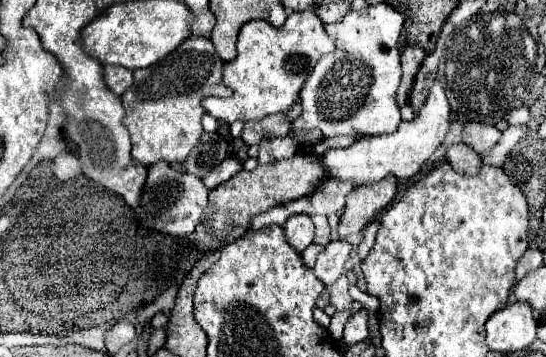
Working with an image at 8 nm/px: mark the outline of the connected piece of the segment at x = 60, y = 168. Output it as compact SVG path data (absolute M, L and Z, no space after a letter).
M62 153L52 161L52 173L60 179L60 181L68 181L68 179L76 179L82 175L82 163L74 153Z

